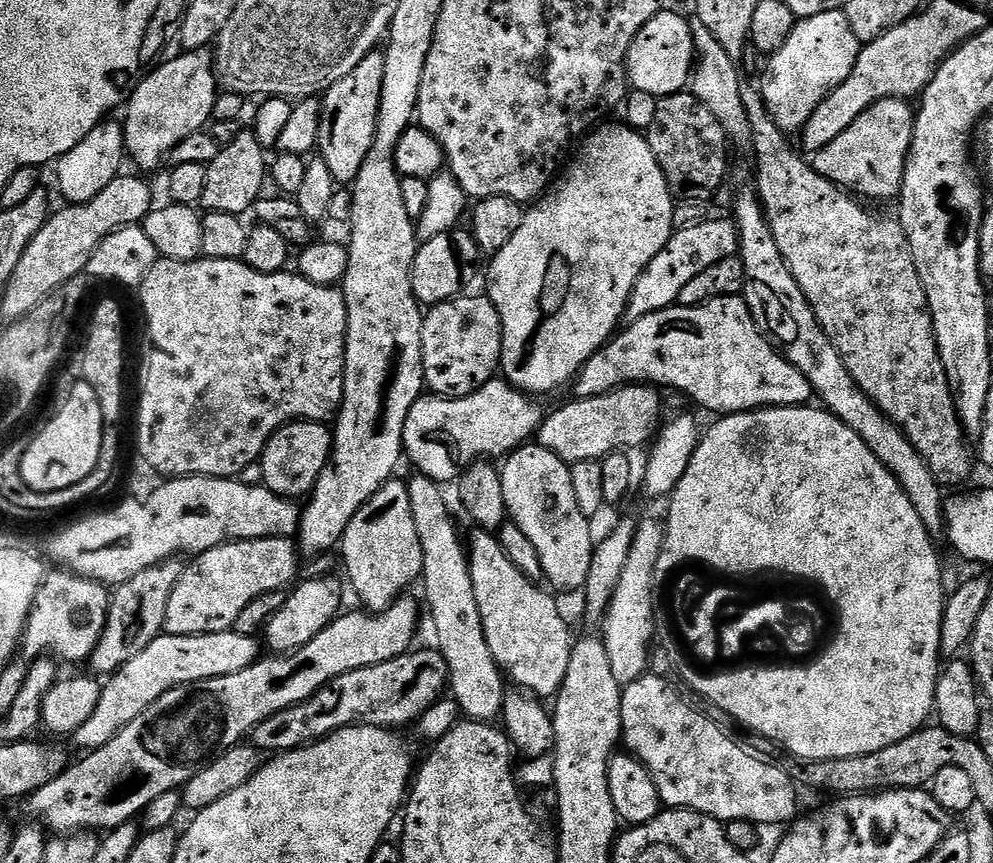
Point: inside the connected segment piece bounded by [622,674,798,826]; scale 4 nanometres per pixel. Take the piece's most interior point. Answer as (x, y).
(694, 764)

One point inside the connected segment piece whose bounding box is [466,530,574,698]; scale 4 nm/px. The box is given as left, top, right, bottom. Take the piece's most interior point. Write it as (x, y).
(527, 634)

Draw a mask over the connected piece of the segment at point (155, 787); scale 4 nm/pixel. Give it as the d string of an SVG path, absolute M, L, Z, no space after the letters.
M412 594L397 596L384 612L359 610L336 617L306 646L297 652L287 654L268 654L256 661L246 670L238 670L238 674L226 674L218 678L210 678L193 684L183 684L158 698L134 722L130 722L106 746L91 749L80 761L69 766L62 775L54 778L54 782L46 782L42 790L33 792L27 797L26 805L33 812L45 829L56 834L71 834L87 826L92 830L117 828L127 822L136 820L144 808L150 806L156 798L167 791L174 791L187 784L194 774L198 774L216 757L241 743L258 726L258 722L266 722L270 714L278 714L278 710L286 710L298 702L306 702L322 686L326 686L334 678L346 674L350 670L362 670L366 666L378 666L382 662L390 662L399 656L407 656L413 651L412 639L416 636L416 627L420 624L422 604Z

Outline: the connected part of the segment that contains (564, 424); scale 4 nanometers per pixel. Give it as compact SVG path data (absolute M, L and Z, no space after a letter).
M626 384L594 398L572 398L569 404L545 415L540 429L536 431L535 443L550 450L569 466L587 460L601 461L611 452L633 450L644 443L647 445L657 435L662 422L659 394L652 386Z

